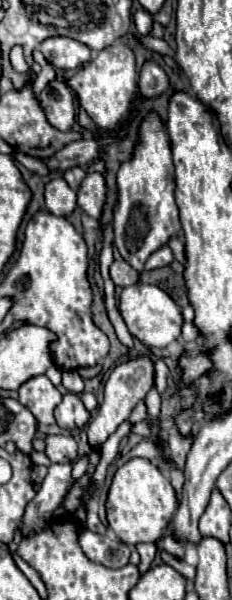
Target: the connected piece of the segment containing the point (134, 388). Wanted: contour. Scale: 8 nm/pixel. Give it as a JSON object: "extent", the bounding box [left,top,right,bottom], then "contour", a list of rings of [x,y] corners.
{"extent":[87,356,153,452],"contour":[[[147,356],[123,362],[111,372],[111,376],[105,384],[105,402],[99,406],[99,412],[95,414],[95,418],[87,426],[87,440],[93,450],[101,452],[101,444],[119,428],[121,422],[129,420],[131,410],[135,408],[135,404],[139,400],[145,398],[145,394],[149,392],[151,386],[153,386],[153,362]]]}

